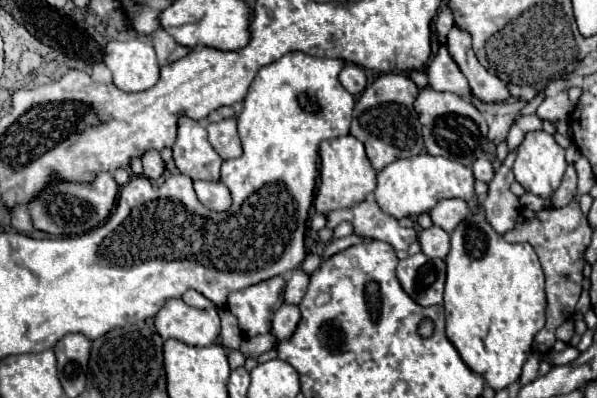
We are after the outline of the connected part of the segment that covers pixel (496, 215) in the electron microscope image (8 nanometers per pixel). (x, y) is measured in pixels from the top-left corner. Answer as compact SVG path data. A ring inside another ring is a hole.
M511 151L507 155L507 159L503 161L503 165L495 173L493 181L489 183L489 193L485 195L485 199L481 203L489 225L497 233L501 233L501 235L505 231L513 229L513 225L515 225L515 221L519 217L519 209L521 209L519 199L509 189L511 183L515 181L513 171L511 171L513 161L515 161L515 151Z

